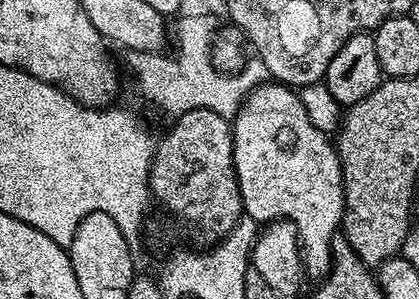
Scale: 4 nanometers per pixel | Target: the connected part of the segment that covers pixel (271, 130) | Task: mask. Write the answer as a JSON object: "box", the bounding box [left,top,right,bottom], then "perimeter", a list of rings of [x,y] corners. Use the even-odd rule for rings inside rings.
{"box":[232,81,344,264],"perimeter":[[[275,81],[253,86],[235,115],[232,123],[232,156],[240,196],[244,202],[244,214],[260,225],[267,225],[273,219],[294,221],[305,260],[317,259],[327,264],[332,249],[332,236],[337,234],[344,217],[344,174],[333,140],[310,121],[299,94],[293,88]]]}

